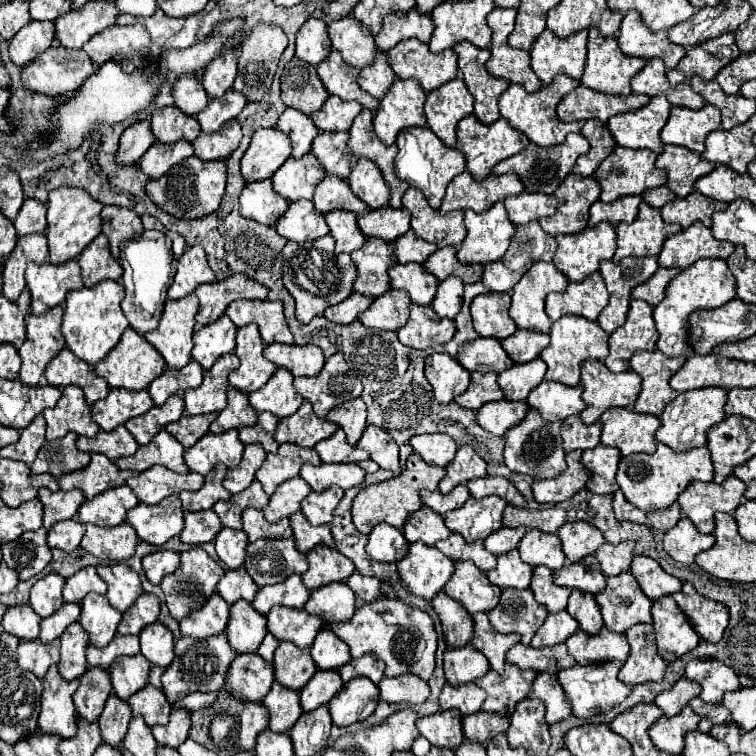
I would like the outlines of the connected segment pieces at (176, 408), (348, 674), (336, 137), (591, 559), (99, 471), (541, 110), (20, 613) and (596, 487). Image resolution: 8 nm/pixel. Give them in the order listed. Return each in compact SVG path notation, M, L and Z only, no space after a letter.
M170 396L164 406L154 406L146 414L130 418L124 426L134 436L138 444L148 444L166 424L176 422L184 412L184 402L180 396Z
M370 654L362 656L362 658L358 658L358 660L350 660L350 662L344 664L338 672L340 672L340 676L342 676L344 682L348 682L348 680L352 680L352 678L356 678L356 676L366 676L366 678L370 678L374 684L378 684L378 682L382 680L382 676L384 676L382 664L378 664Z
M322 132L316 136L310 150L328 174L334 174L344 180L350 176L354 166L354 158L352 152L346 148L346 140L346 132Z
M586 556L574 564L554 570L554 582L570 590L578 588L590 594L598 594L606 586L606 578L600 570L600 564L596 562L596 556Z
M92 454L92 460L84 470L58 478L58 484L62 490L78 488L88 500L92 500L104 490L124 484L130 476L136 476L136 472L116 468L116 464L108 460L104 454Z
M560 74L554 78L552 84L548 86L542 86L538 92L534 94L528 94L522 86L518 84L512 84L502 96L500 96L500 114L508 120L510 126L514 126L518 132L526 134L530 142L538 144L538 146L552 146L552 144L562 144L566 140L566 136L570 132L580 132L584 122L582 120L576 120L576 122L560 122L558 116L556 116L556 106L558 102L568 94L572 92L580 82L566 76L566 74Z
M18 604L6 610L2 618L4 632L20 638L20 640L36 640L40 630L40 616L28 604Z
M598 444L582 454L582 464L590 472L586 488L594 494L614 494L618 490L616 468L620 460L620 450Z

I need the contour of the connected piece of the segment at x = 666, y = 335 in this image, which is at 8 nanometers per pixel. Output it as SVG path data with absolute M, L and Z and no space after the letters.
M704 258L694 262L688 270L680 272L666 288L666 296L664 300L654 308L654 322L656 322L656 330L660 334L658 342L656 342L656 350L660 350L666 356L690 356L694 354L692 346L688 346L688 316L696 310L696 308L718 308L726 302L730 302L736 296L736 286L734 286L734 278L732 272L726 266L726 260L714 260L714 258Z

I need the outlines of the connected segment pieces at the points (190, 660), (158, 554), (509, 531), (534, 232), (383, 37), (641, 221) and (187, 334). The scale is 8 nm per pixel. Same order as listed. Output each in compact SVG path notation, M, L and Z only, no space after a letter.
M226 634L212 636L206 640L180 638L176 642L176 658L166 668L166 672L162 674L162 690L168 698L168 702L174 704L176 700L184 698L186 694L192 694L192 692L214 692L214 690L218 690L224 684L226 670L236 656L238 654L230 648Z
M156 550L142 558L142 568L152 584L158 584L162 576L172 574L178 568L178 554L172 550Z
M516 526L516 528L500 528L494 534L490 534L484 540L484 546L488 552L492 552L494 556L500 556L504 552L510 552L518 546L520 538L526 534L526 526Z
M530 222L524 226L516 226L516 234L512 238L512 244L508 248L508 252L504 254L504 258L490 262L484 266L484 274L482 274L482 284L490 290L490 292L510 292L514 288L514 284L526 274L526 270L538 262L550 262L552 256L556 252L556 238L552 238L550 234L546 234L538 222Z
M414 8L408 14L388 14L388 18L384 18L382 30L374 36L374 40L376 40L376 46L380 52L388 52L398 42L410 40L410 38L416 38L416 40L428 44L432 30L434 30L432 18L420 14Z
M642 202L638 218L632 224L616 226L618 248L612 262L620 262L626 256L638 256L638 258L658 256L668 234L676 234L680 230L682 230L680 224L666 224L660 216L660 210Z
M194 294L180 300L168 300L158 328L144 334L144 338L162 354L168 368L182 368L190 362L196 312L198 298Z

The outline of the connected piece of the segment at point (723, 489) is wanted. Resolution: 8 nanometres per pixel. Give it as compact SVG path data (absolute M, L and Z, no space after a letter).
M730 474L720 486L696 480L678 496L678 504L700 532L710 534L714 530L714 512L734 512L744 490L746 484L734 474Z

